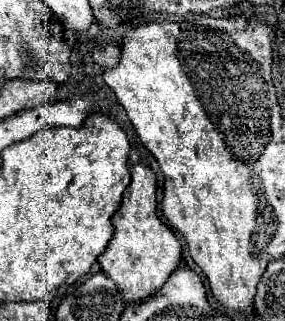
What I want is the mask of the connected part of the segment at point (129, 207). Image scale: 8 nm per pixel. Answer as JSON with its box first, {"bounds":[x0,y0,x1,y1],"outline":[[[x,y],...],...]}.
{"bounds":[99,163,181,303],"outline":[[[139,163],[131,167],[131,183],[129,183],[127,191],[123,193],[121,207],[111,217],[111,223],[113,223],[113,229],[115,229],[113,239],[111,239],[109,247],[99,255],[99,265],[101,265],[103,273],[107,273],[115,283],[119,283],[119,289],[121,289],[127,303],[139,301],[147,295],[153,295],[155,291],[159,291],[159,287],[163,287],[163,283],[169,279],[169,275],[179,267],[181,243],[175,237],[175,233],[171,231],[171,227],[167,227],[157,217],[157,175],[149,167],[139,165]]]}

